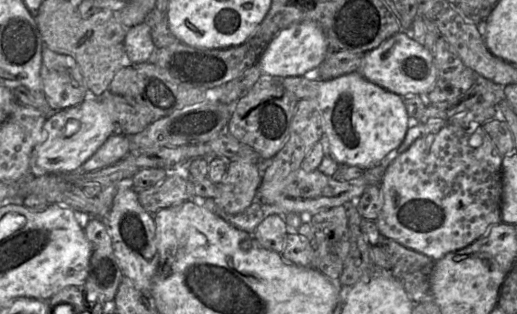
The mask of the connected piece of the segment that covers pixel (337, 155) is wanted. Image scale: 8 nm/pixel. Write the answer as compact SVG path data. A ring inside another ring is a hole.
M360 72L333 79L319 79L315 77L315 73L277 79L297 99L317 101L330 155L339 165L368 169L380 164L390 151L400 146L413 123L408 116L403 97L368 81Z

